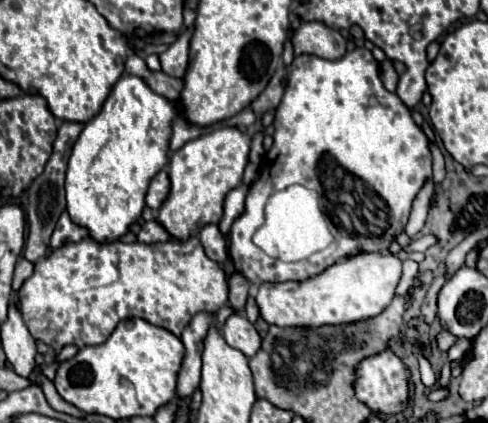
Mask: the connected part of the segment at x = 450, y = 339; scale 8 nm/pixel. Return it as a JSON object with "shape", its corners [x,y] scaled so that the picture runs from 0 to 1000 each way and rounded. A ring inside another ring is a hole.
{"shape":[[[908,775],[908,780],[904,780],[895,794],[891,794],[895,823],[900,823],[904,832],[920,832],[920,827],[924,827],[924,823],[936,813],[936,804],[941,804],[941,799],[936,799],[932,790],[924,790],[920,780],[912,780],[912,775]]]}

